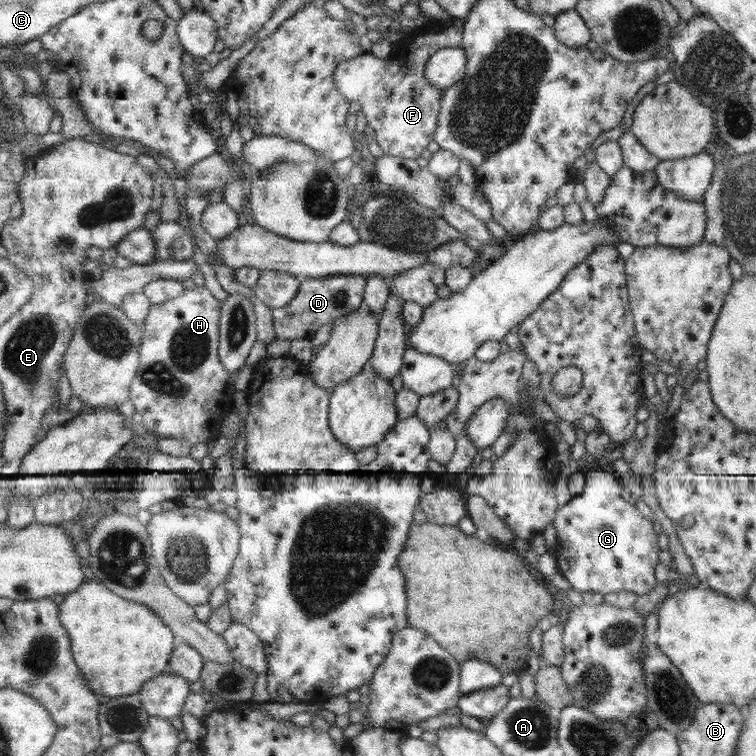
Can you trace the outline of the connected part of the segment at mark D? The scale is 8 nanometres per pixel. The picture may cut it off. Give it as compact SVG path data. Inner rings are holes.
M334 274L321 279L302 279L301 289L295 299L286 307L272 309L276 335L285 340L311 339L321 326L335 323L337 319L355 312L364 306L364 292L368 279L366 275Z

